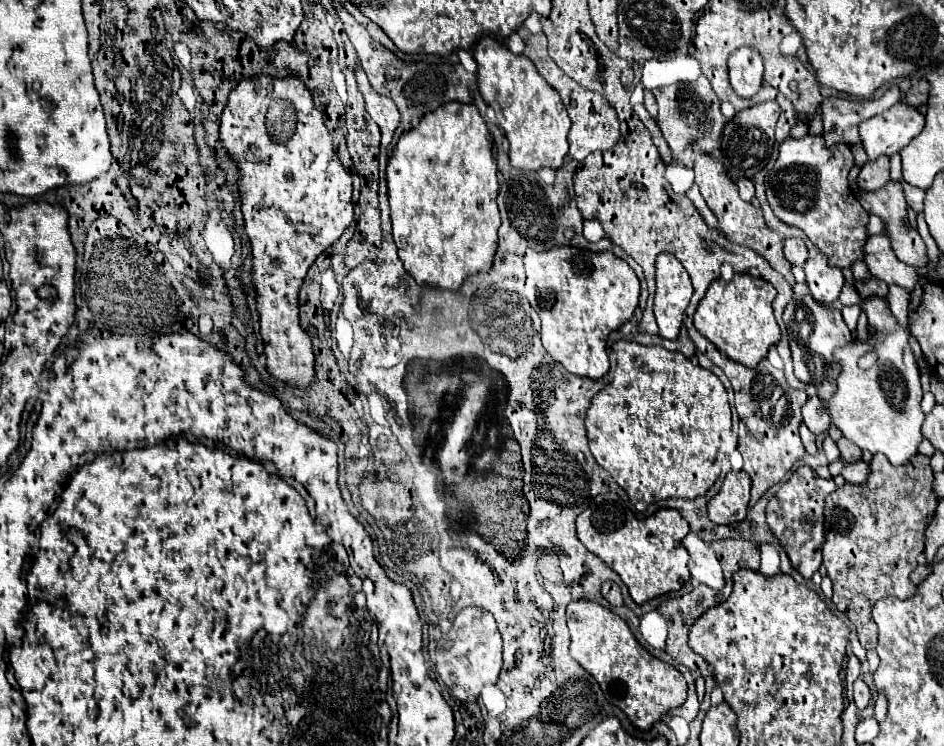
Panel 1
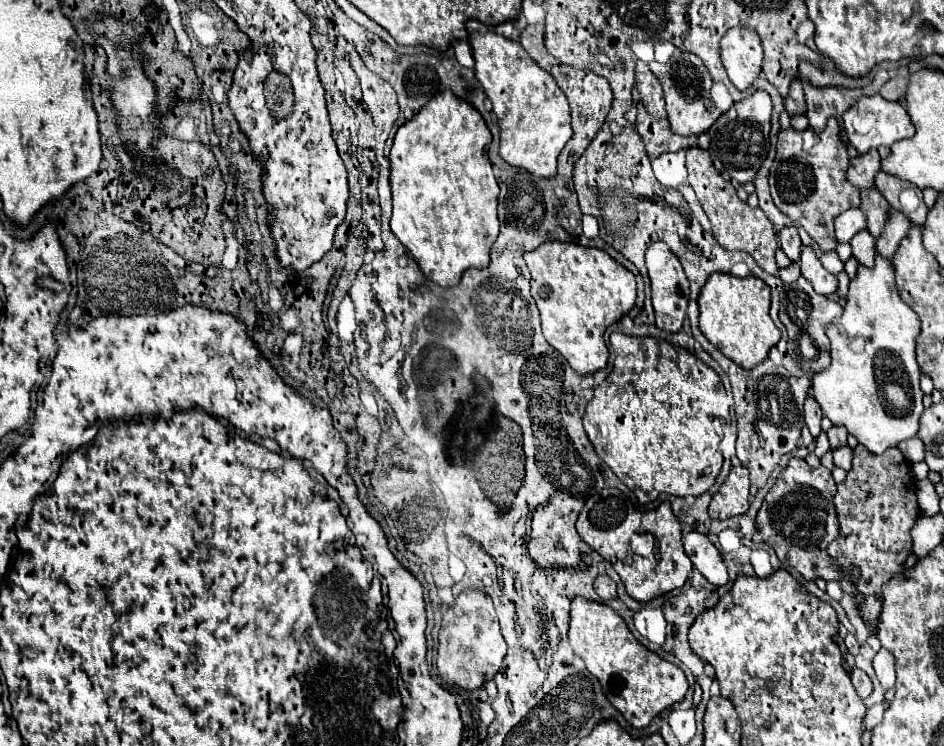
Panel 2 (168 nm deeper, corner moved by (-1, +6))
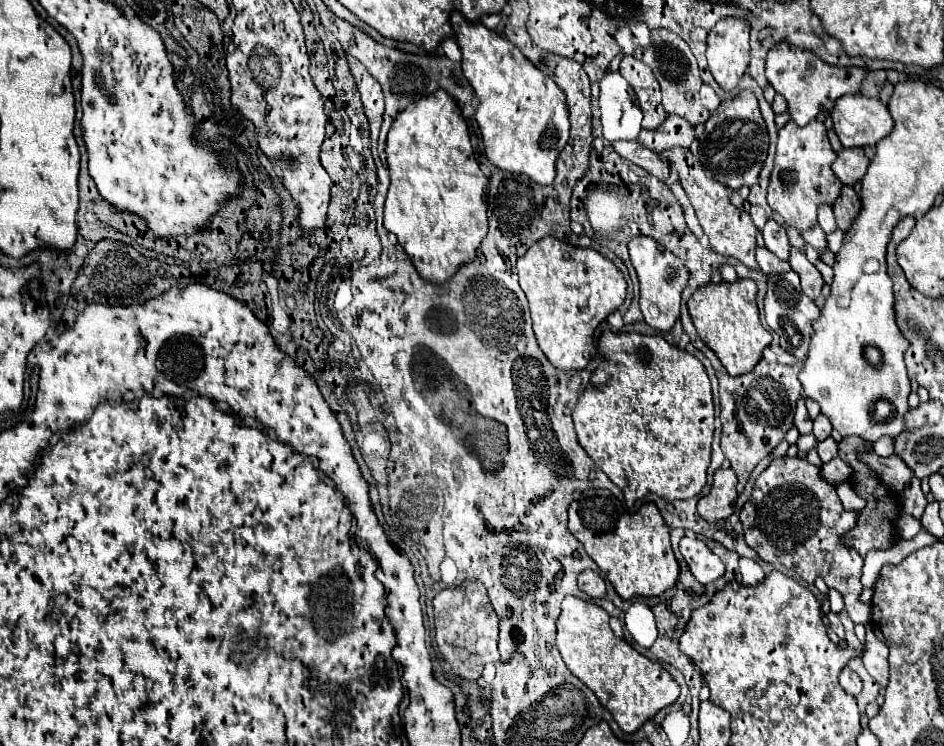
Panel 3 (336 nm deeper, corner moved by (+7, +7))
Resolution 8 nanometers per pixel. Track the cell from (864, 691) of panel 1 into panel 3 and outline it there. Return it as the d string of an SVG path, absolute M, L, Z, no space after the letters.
M850 667L842 669L842 673L840 673L840 685L842 685L842 689L846 693L850 693L854 697L862 691L862 681L860 681L860 677Z

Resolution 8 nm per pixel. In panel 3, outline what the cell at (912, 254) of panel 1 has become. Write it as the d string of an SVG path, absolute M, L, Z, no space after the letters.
M842 187L842 195L840 199L834 203L834 215L836 215L836 223L842 231L848 231L854 225L854 219L858 217L858 211L862 209L862 201L858 197L858 193L852 187Z

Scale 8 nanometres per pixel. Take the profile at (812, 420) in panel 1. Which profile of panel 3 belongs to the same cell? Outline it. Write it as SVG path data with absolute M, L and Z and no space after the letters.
M802 397L798 399L798 407L796 407L796 413L794 413L794 425L798 427L800 435L812 433L812 419L808 417L808 411L806 411L806 403L804 403L804 399L802 399Z

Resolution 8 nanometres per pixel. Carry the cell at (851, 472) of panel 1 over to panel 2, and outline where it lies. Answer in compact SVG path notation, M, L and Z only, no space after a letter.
M842 446L842 448L832 450L832 454L834 454L834 466L838 466L838 468L848 472L850 470L850 460L852 460L852 448Z

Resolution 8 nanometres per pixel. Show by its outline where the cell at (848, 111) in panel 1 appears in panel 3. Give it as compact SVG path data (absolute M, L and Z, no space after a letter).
M786 41L772 47L766 57L766 77L768 77L770 85L780 95L786 97L788 113L798 125L806 125L812 119L816 119L822 109L830 111L838 97L850 95L850 93L860 93L864 75L866 75L866 69L862 69L862 67L850 67L850 69L830 67L824 61L820 61L814 53L794 49Z

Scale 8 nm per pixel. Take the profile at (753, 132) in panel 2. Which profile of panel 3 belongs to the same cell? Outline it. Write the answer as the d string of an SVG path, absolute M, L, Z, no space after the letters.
M748 89L738 93L730 101L722 101L720 107L706 121L706 131L700 137L700 163L714 175L722 185L740 189L742 185L754 185L762 163L768 153L768 131L758 109L756 95Z

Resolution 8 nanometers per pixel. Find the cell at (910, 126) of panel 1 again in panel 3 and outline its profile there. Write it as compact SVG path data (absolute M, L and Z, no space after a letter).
M860 93L838 99L830 117L844 147L876 145L894 129L888 107L880 99L870 99Z

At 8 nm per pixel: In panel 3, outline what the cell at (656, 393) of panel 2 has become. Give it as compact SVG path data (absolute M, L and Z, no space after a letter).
M604 331L598 339L598 349L602 359L572 411L576 435L584 451L624 491L628 505L634 505L634 501L648 493L656 493L668 501L698 495L706 485L716 419L712 387L704 365L688 351L666 343L658 335Z

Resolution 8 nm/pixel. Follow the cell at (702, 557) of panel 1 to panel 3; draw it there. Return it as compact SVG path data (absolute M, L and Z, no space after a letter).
M682 537L680 539L680 553L684 555L692 575L702 583L714 583L718 577L724 575L724 563L712 553L712 549L706 547L704 541L700 539L688 539Z

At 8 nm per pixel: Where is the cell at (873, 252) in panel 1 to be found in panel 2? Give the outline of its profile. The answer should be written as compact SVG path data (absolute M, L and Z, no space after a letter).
M862 230L858 232L852 240L850 240L850 246L852 246L852 254L854 258L860 262L860 264L874 264L874 254L876 254L876 240L874 236L870 236L870 232Z

